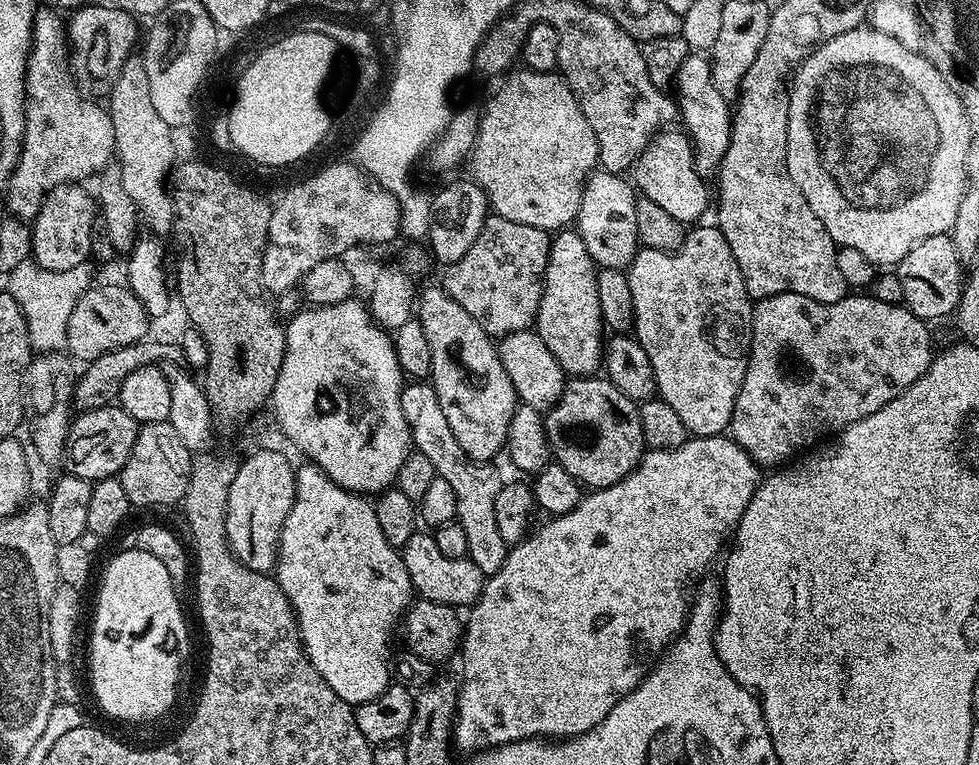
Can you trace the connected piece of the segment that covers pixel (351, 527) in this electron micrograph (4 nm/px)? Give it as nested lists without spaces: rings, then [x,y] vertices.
[[[311,462],[301,463],[296,468],[296,493],[294,506],[290,506],[290,514],[286,514],[286,522],[282,526],[280,535],[280,554],[276,557],[274,575],[280,581],[280,590],[286,594],[296,611],[296,621],[300,627],[300,640],[304,643],[304,653],[310,658],[314,670],[326,678],[326,686],[338,694],[347,704],[359,706],[378,698],[390,683],[390,656],[388,660],[388,643],[392,640],[392,627],[401,623],[402,617],[408,611],[413,599],[414,589],[410,582],[410,574],[406,574],[403,555],[382,535],[378,526],[378,514],[375,503],[367,495],[351,492],[333,482],[319,466]]]

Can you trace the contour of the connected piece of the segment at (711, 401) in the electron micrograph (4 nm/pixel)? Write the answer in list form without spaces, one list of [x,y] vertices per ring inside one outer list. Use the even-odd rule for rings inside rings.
[[[693,227],[685,235],[682,246],[676,252],[663,252],[641,247],[626,271],[630,282],[630,294],[634,297],[634,335],[642,346],[642,350],[646,350],[646,358],[650,358],[650,366],[654,366],[654,378],[659,399],[665,400],[678,413],[678,418],[682,418],[682,426],[686,426],[686,430],[692,436],[718,436],[729,431],[734,414],[734,402],[738,398],[738,390],[742,390],[742,382],[746,378],[746,366],[748,365],[746,337],[750,332],[754,304],[746,290],[742,270],[738,270],[738,262],[734,262],[734,253],[730,250],[730,242],[726,242],[719,227],[700,227]]]

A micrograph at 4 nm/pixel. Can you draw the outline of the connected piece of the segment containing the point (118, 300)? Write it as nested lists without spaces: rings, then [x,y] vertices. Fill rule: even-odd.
[[[123,283],[120,284],[100,284],[97,288],[96,285],[90,286],[78,298],[78,306],[74,306],[74,314],[70,314],[70,322],[66,326],[66,338],[68,339],[66,352],[73,361],[91,362],[110,350],[130,346],[147,337],[150,319],[147,310],[142,306],[142,302],[138,302],[138,298],[133,294],[131,288]]]

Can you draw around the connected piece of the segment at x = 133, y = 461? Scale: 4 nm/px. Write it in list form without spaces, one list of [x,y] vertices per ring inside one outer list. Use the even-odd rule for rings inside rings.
[[[167,420],[139,425],[134,450],[130,450],[130,458],[126,458],[126,466],[118,474],[118,479],[122,482],[122,490],[126,490],[129,505],[136,507],[137,504],[140,508],[164,508],[167,504],[179,505],[186,494],[193,459],[193,453],[183,444],[174,426]]]

